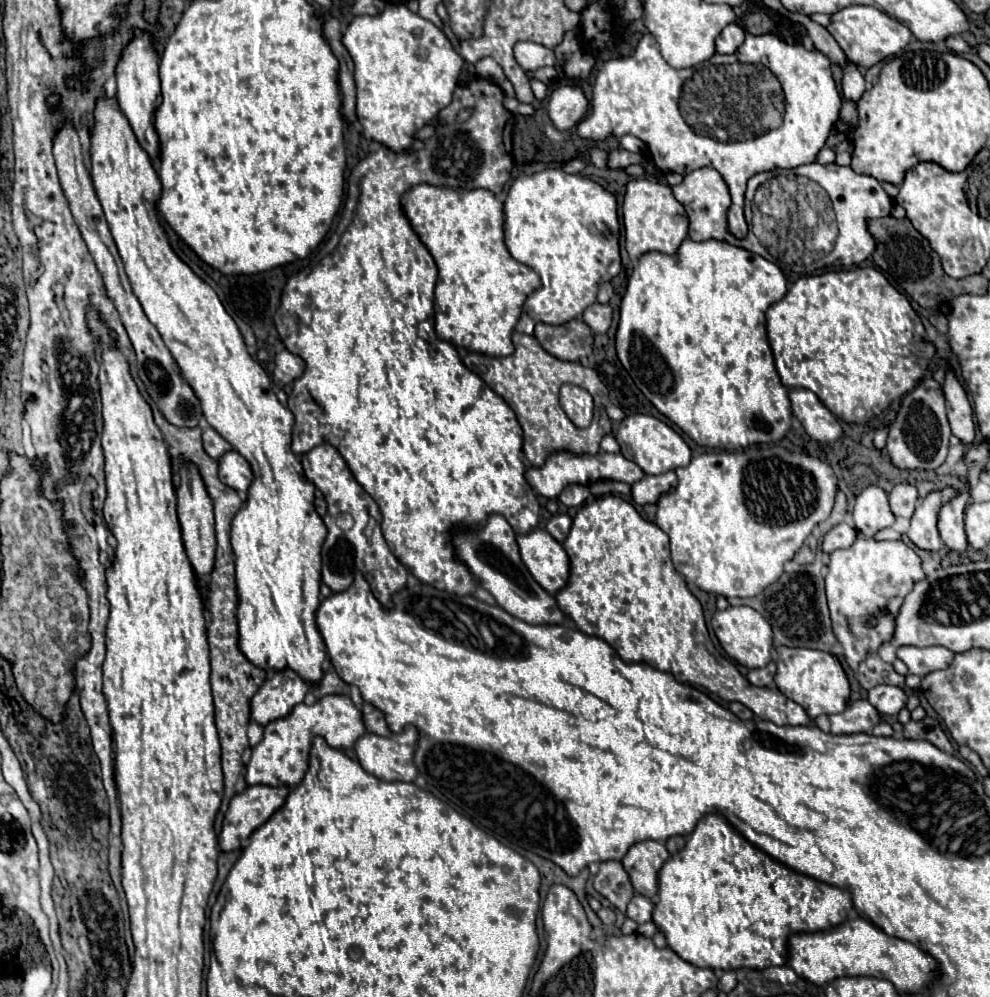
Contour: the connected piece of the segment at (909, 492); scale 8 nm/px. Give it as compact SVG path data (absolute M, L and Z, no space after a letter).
M911 484L893 486L893 490L889 492L889 504L891 504L891 512L895 516L911 518L915 512L915 506L917 506L917 488Z

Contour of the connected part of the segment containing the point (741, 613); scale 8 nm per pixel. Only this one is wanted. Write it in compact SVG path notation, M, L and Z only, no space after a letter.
M729 606L723 612L715 612L711 620L713 632L719 638L723 650L741 666L745 668L765 668L771 660L771 646L773 646L773 632L767 620L749 606Z

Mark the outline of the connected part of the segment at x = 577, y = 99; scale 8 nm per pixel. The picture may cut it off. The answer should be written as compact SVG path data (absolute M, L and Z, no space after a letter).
M559 86L549 98L549 116L559 130L573 128L587 112L587 98L577 86Z

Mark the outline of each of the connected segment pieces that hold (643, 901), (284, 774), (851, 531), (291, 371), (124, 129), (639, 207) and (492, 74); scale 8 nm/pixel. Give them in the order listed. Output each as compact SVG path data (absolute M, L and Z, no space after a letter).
M635 894L627 906L627 916L637 924L645 924L651 920L651 914L653 914L653 902L641 894Z
M325 696L315 704L297 704L287 718L273 720L263 728L263 740L253 748L251 760L245 766L247 786L297 786L307 770L307 756L311 740L315 736L325 738L325 742L335 750L347 750L355 744L359 736L365 734L361 712L353 706L349 696Z
M841 522L841 524L837 524L835 528L831 528L825 534L821 550L827 552L827 554L831 554L831 552L835 552L839 548L849 548L855 542L855 538L857 538L855 528L851 528L847 522Z
M287 350L275 356L275 370L273 370L273 384L283 388L291 384L295 378L303 374L303 360Z
M101 96L95 102L93 126L89 130L91 146L91 178L99 202L103 206L109 230L117 244L119 256L125 264L131 288L141 302L147 318L157 326L159 334L171 354L175 356L185 380L191 384L201 400L207 422L237 450L253 470L253 482L247 490L245 506L235 514L231 524L231 546L235 552L237 570L237 624L239 624L239 650L257 668L265 672L293 670L309 684L319 684L323 678L323 662L327 658L325 644L315 624L315 610L319 606L321 582L321 544L327 528L313 506L315 486L305 478L299 456L291 450L293 414L285 408L273 388L265 370L249 356L243 336L235 320L225 312L219 296L199 276L183 264L171 250L169 240L159 224L155 202L161 192L159 176L149 154L139 144L127 116L119 108L117 98Z
M629 180L625 186L623 200L623 226L625 226L625 248L633 260L649 250L675 254L683 238L687 238L687 214L685 208L675 200L669 186L653 180Z
M483 58L483 60L479 60L479 76L491 78L491 80L495 80L497 84L501 84L503 78L505 78L503 68L501 68L493 58Z

